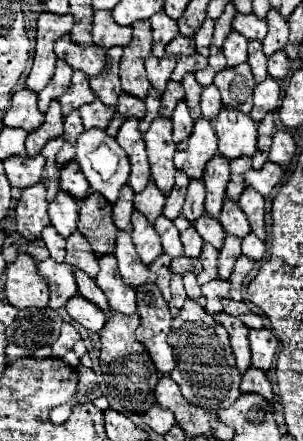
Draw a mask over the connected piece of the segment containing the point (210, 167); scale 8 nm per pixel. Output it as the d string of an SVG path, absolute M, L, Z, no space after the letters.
M215 156L209 160L205 166L205 176L203 176L205 188L207 188L207 198L205 198L205 212L213 218L219 216L223 198L225 198L225 186L229 182L229 160L225 156Z

